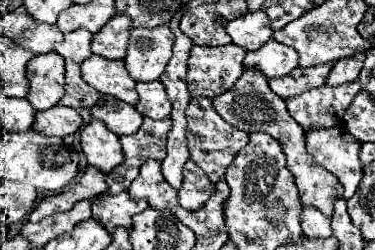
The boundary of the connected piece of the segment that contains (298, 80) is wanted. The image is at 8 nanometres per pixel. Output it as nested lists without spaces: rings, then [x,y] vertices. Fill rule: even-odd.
[[[324,63],[316,67],[296,67],[284,77],[268,79],[268,83],[274,93],[278,93],[282,99],[288,99],[288,97],[294,97],[296,93],[304,93],[324,85],[324,79],[330,69],[332,69],[332,63]]]

